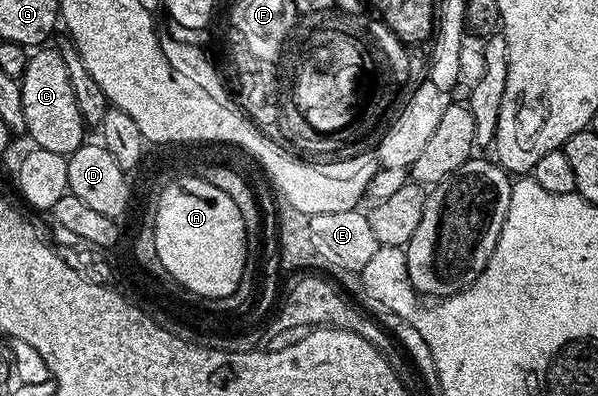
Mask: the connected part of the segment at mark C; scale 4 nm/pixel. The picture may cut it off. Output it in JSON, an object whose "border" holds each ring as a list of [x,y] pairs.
{"border":[[[41,47],[29,53],[29,62],[19,78],[23,97],[24,132],[29,133],[32,144],[39,149],[59,152],[64,155],[75,152],[86,140],[87,126],[81,118],[79,103],[75,103],[75,91],[71,91],[71,75],[67,75],[67,63],[63,63],[60,52],[56,48]]]}

